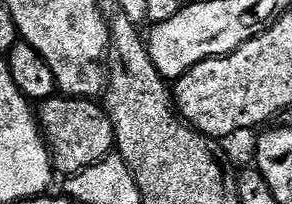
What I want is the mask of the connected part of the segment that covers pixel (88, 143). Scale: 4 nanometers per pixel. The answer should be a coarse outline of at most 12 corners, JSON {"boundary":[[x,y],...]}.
{"boundary":[[50,98],[41,126],[70,175],[113,154],[115,120],[89,98]]}

